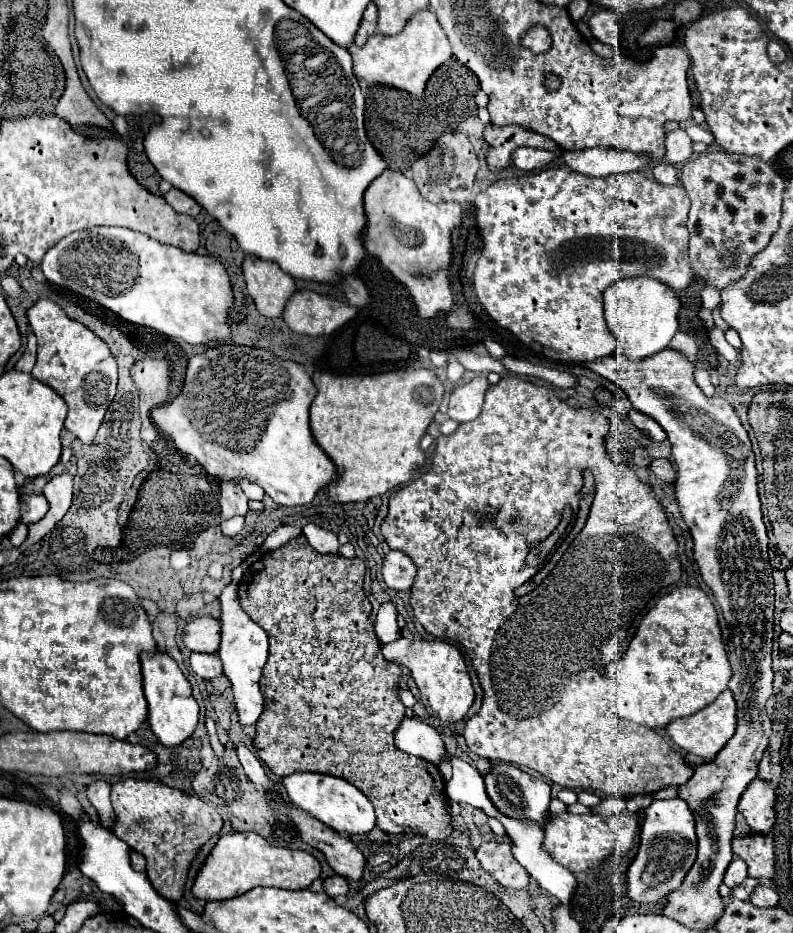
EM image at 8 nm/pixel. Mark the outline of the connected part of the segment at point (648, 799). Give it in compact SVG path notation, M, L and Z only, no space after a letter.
M636 795L626 799L626 809L630 813L638 813L638 811L644 811L650 803L652 803L652 795Z

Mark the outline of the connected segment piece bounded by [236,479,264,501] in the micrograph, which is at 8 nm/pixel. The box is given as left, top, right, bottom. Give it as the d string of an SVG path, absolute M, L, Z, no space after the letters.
M238 479L236 481L238 485L240 485L240 489L248 495L248 499L256 499L256 501L262 501L262 497L264 497L264 491L256 485L256 483L250 483L250 481L246 481L246 479Z

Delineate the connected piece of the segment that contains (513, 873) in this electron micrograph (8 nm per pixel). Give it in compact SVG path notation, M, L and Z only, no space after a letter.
M486 841L480 845L476 857L484 871L488 871L502 887L508 889L524 889L530 883L526 869L516 863L512 855L512 843L502 841Z

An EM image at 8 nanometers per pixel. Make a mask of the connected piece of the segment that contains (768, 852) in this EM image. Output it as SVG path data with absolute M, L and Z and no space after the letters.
M750 833L732 841L734 855L748 863L748 875L756 879L774 879L774 845L770 835Z

